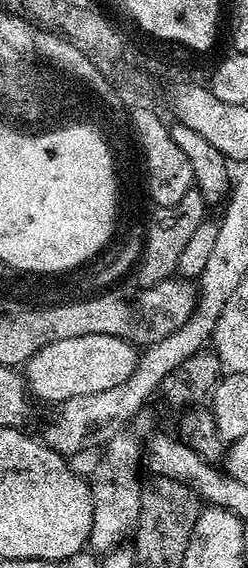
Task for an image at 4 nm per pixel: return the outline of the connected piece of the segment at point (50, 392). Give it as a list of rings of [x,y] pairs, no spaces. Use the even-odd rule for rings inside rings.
[[[90,335],[89,337],[69,337],[65,341],[53,341],[45,345],[25,364],[25,382],[28,392],[36,400],[44,399],[47,403],[60,405],[73,397],[84,397],[85,394],[102,393],[105,389],[121,385],[128,381],[136,368],[137,351],[132,344],[108,335]]]

